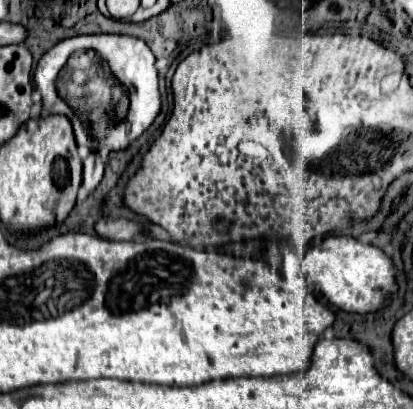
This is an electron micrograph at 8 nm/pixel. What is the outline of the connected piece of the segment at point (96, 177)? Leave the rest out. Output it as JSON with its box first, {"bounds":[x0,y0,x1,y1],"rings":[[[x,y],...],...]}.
{"bounds":[80,153,104,197],"rings":[[[90,153],[84,159],[84,179],[82,179],[82,187],[80,187],[80,197],[92,195],[92,191],[102,181],[102,175],[104,175],[104,165],[102,165],[100,155],[98,153]]]}

